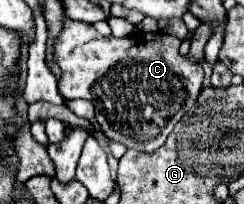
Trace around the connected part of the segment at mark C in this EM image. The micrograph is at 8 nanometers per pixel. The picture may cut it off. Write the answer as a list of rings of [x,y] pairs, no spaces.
[[[65,19],[65,27],[55,41],[55,57],[63,71],[59,91],[67,99],[91,101],[95,107],[95,119],[109,139],[137,151],[153,153],[167,141],[173,127],[195,105],[203,87],[201,65],[193,65],[189,57],[181,57],[179,45],[181,41],[177,37],[163,33],[135,33],[125,39],[117,39],[113,35],[103,37],[89,23]]]

